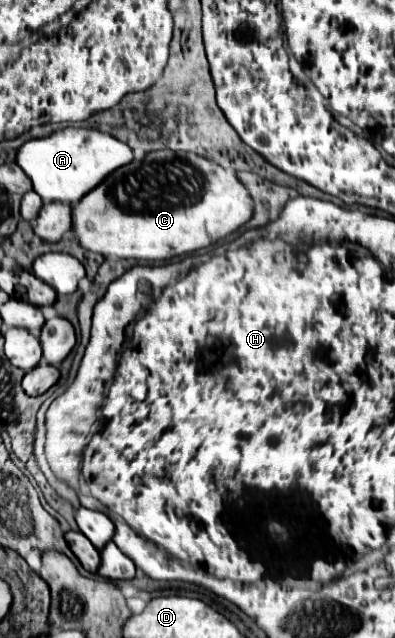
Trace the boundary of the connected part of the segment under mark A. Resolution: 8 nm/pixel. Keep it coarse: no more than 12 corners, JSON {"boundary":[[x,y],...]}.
{"boundary":[[96,129],[32,139],[16,163],[48,201],[76,205],[132,149]]}

